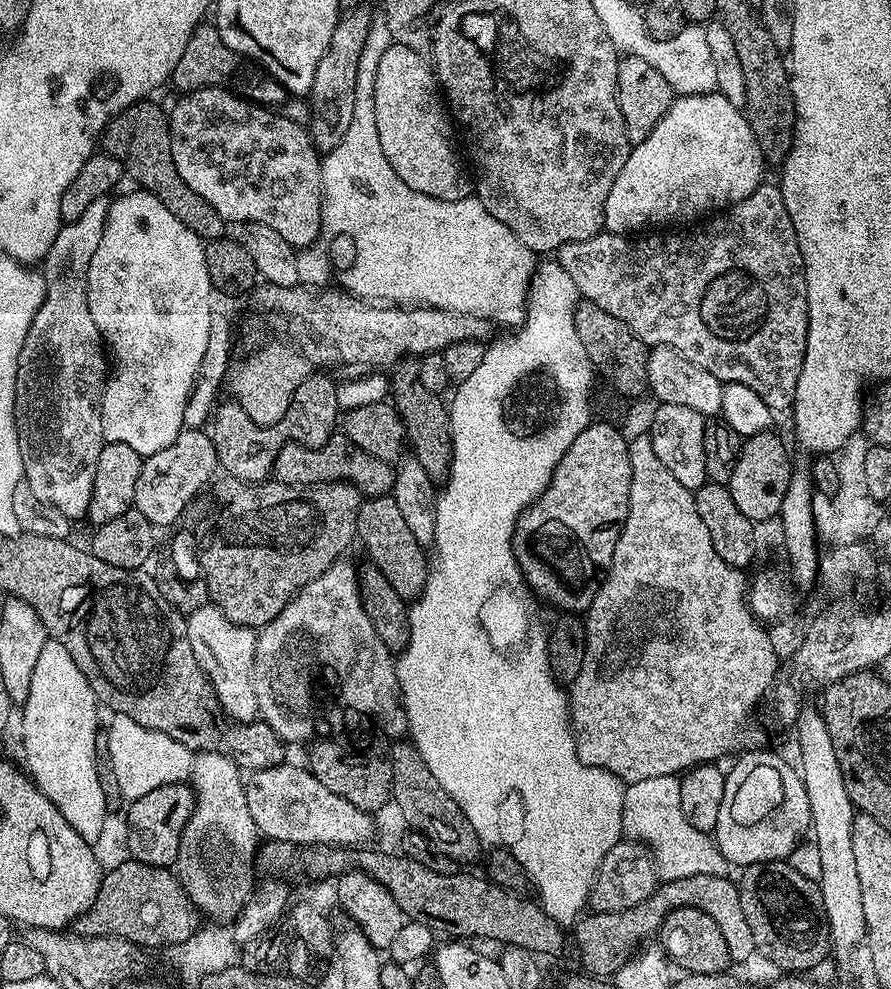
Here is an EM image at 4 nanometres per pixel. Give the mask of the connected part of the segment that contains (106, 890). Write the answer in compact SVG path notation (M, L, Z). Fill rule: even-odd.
M124 858L121 864L105 871L100 877L98 898L79 918L74 921L74 928L82 936L121 936L130 942L139 945L141 949L168 950L171 944L182 946L201 927L202 916L196 911L190 898L180 885L180 878L175 871L167 868L155 868L131 858Z

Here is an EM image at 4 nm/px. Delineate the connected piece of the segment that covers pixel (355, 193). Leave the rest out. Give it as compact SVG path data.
M373 19L370 30L366 34L366 46L362 46L362 58L358 58L358 78L354 82L354 115L352 121L350 121L346 134L342 137L342 142L338 142L338 146L334 150L326 153L320 166L322 194L324 195L320 224L329 224L337 231L338 236L354 238L354 246L358 246L358 258L356 259L354 272L355 275L360 275L360 280L352 280L349 284L346 284L347 291L360 297L361 300L379 302L384 306L427 306L429 308L440 308L443 312L466 312L474 316L480 316L483 320L489 322L497 320L500 324L519 326L524 322L526 305L530 300L532 278L536 275L538 267L537 253L531 252L526 246L526 242L522 242L522 238L518 238L518 234L514 234L514 230L510 230L510 226L502 226L502 222L498 222L498 218L494 218L494 214L490 214L490 210L486 210L486 206L482 206L482 202L475 195L469 194L462 200L454 201L439 200L438 198L430 198L426 194L418 194L414 190L410 190L410 186L406 186L406 182L402 182L402 178L398 178L398 174L394 174L394 166L390 166L386 154L382 154L382 142L378 142L378 122L374 118L374 78L382 54L386 54L386 50L392 43L394 41L384 19Z

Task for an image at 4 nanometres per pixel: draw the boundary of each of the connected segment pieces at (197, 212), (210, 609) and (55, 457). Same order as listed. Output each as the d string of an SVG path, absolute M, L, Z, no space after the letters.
M151 99L142 100L138 104L131 104L126 110L122 110L111 120L102 137L103 143L108 143L107 155L124 165L127 179L132 179L133 185L139 186L143 191L154 194L182 226L194 230L201 240L218 240L225 235L226 222L216 211L210 202L198 198L186 182L178 174L174 166L174 154L170 146L170 130L168 129L169 113L164 112L158 105L152 104Z
M211 602L191 612L187 622L190 646L208 676L218 708L221 708L232 722L257 719L252 685L257 633L253 629L243 628L241 624L230 622L230 618L226 618L226 614L222 614L222 610Z
M107 199L94 202L82 213L82 218L61 226L54 238L54 246L50 246L44 255L44 305L30 322L16 371L16 429L24 463L23 483L28 484L42 502L58 506L58 510L70 518L87 517L98 454L102 454L106 443L100 409L106 383L106 345L100 338L98 326L94 326L94 318L90 318L90 306L86 302L86 274L90 258L94 258L94 250L98 250L98 242L102 238L108 206Z

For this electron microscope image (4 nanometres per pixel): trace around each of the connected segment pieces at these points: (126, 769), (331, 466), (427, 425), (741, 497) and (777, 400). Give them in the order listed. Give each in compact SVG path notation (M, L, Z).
M113 715L111 719L112 724L109 723L106 728L109 732L110 757L125 801L137 800L142 798L142 794L150 794L150 790L158 790L158 786L178 784L191 777L193 749L170 738L170 734L162 734L134 722L134 718L129 716Z
M334 434L324 445L307 446L299 442L289 442L280 448L272 467L272 476L279 483L297 486L315 486L329 482L359 482L358 487L365 497L386 496L391 493L394 468L389 461L379 460L349 443L346 436Z
M405 358L391 369L390 400L391 403L395 404L396 412L404 424L407 443L409 445L412 443L411 455L426 470L426 474L430 474L430 478L434 482L443 481L448 475L448 468L452 465L452 431L448 421L448 404L445 401L440 401L443 399L437 393L426 390L426 386L422 386L419 359Z
M759 432L741 443L738 462L734 462L734 475L728 483L730 498L734 498L738 510L742 510L742 514L746 514L746 518L753 522L780 515L787 486L794 473L792 460L788 457L788 448L774 432Z
M762 182L758 190L750 194L750 198L742 198L742 202L731 204L729 208L709 215L703 222L692 226L697 228L692 228L689 232L668 230L665 231L668 232L665 236L644 234L639 238L629 238L624 234L602 230L597 236L563 244L558 249L558 263L566 270L566 274L570 274L577 293L587 303L602 306L606 314L614 314L614 318L626 322L626 326L630 326L630 330L638 334L643 344L678 350L686 359L694 362L694 366L702 366L702 370L710 370L710 374L714 374L714 378L718 378L724 384L750 386L750 390L754 390L754 394L758 394L758 398L762 398L762 402L766 402L766 406L771 408L773 413L780 414L780 412L787 413L791 409L798 378L802 374L808 333L808 299L806 298L808 287L804 273L804 255L798 246L798 234L794 230L794 222L790 222L790 213L786 211L786 202L782 202L779 187L775 183L768 183Z

